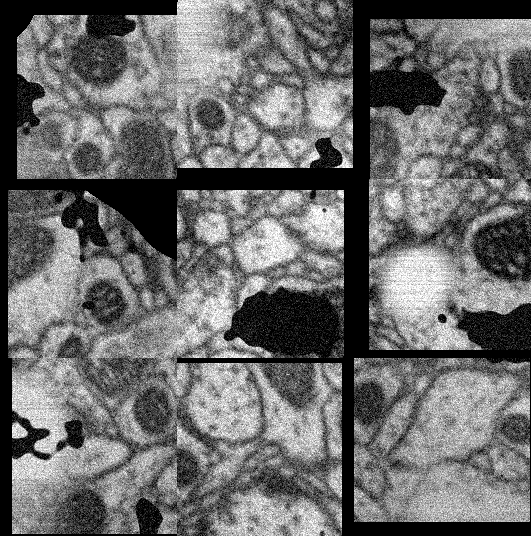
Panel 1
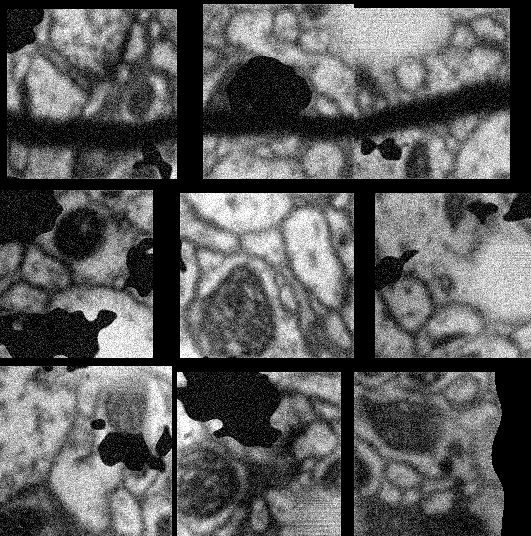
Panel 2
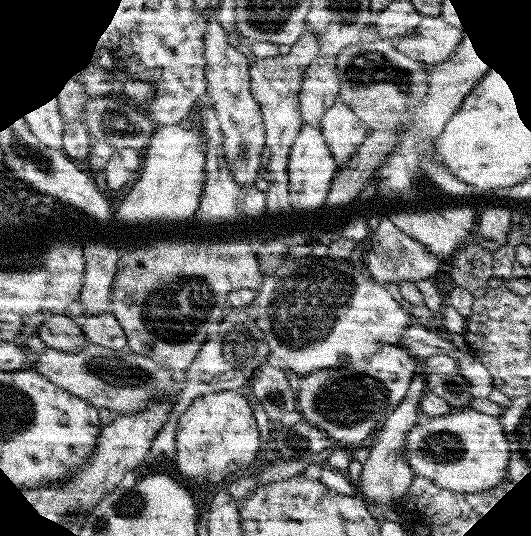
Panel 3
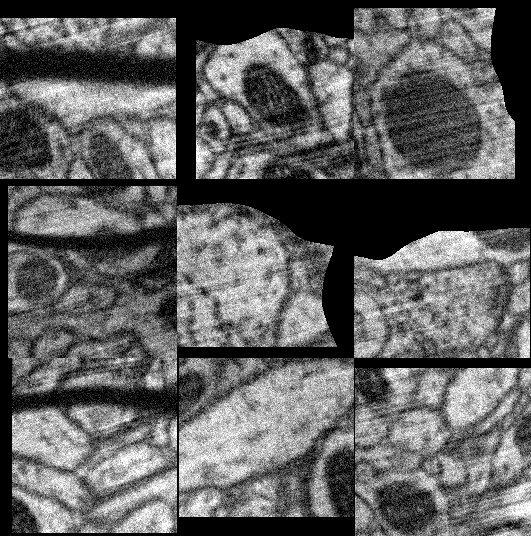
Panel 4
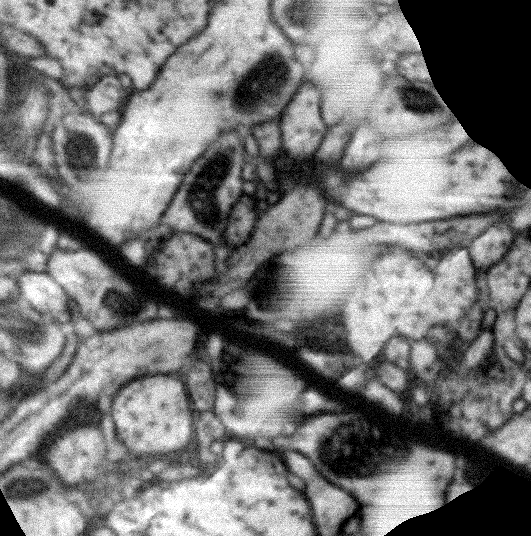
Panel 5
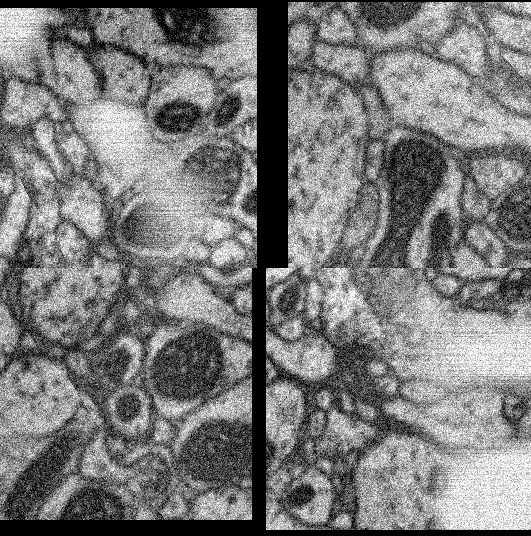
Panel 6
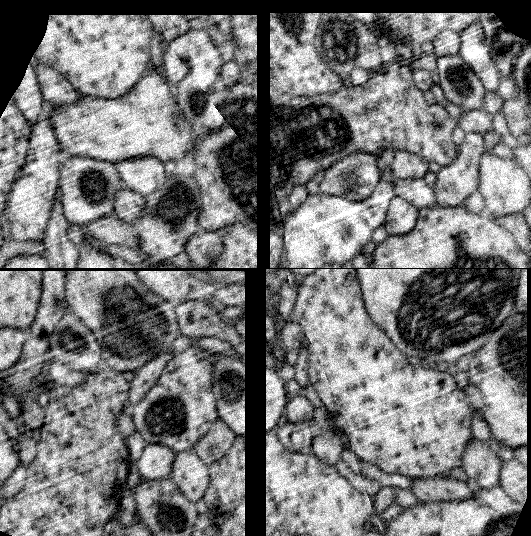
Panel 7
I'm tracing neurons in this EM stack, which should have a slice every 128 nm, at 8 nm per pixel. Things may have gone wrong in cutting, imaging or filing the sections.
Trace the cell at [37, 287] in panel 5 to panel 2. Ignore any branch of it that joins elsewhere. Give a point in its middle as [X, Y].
[36, 270]

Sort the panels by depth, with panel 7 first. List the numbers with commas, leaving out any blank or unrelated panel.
7, 1, 2, 6, 3, 4, 5

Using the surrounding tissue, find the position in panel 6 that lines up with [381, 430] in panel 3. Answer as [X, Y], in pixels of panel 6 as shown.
[191, 317]

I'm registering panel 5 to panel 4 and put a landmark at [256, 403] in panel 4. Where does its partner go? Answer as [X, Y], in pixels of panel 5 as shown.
[146, 189]

